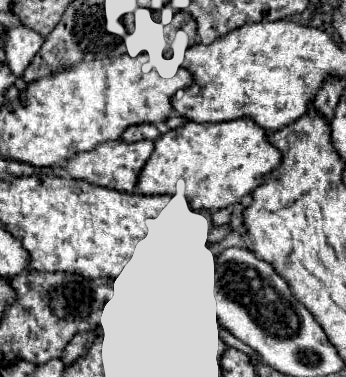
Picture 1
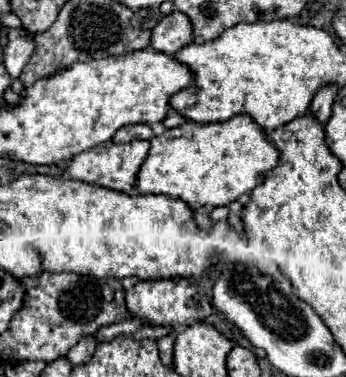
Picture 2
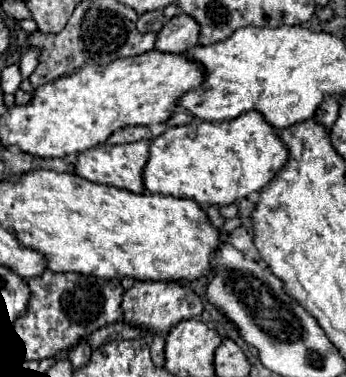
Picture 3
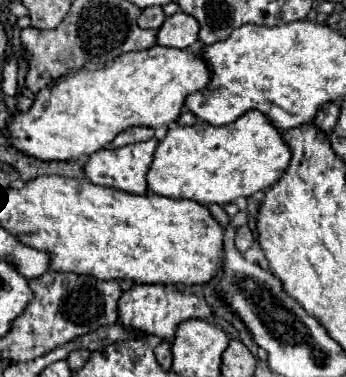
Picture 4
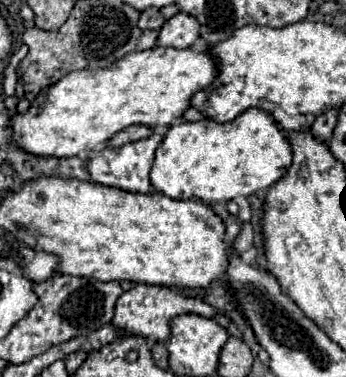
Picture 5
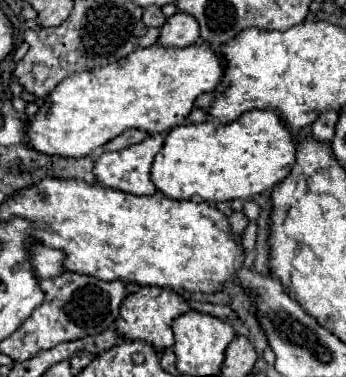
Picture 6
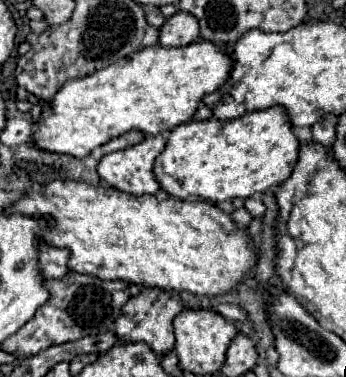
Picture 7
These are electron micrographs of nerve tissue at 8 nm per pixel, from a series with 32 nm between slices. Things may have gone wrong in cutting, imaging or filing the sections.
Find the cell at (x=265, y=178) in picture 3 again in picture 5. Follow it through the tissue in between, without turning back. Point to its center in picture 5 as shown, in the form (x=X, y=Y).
(x=218, y=162)

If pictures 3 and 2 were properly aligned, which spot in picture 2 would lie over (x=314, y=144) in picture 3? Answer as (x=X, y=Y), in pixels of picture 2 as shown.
(x=309, y=145)

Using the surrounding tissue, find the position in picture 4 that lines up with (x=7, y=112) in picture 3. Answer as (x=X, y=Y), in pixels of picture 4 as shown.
(x=7, y=117)

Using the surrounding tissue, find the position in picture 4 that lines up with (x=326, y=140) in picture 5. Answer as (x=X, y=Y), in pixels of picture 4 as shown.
(x=327, y=138)

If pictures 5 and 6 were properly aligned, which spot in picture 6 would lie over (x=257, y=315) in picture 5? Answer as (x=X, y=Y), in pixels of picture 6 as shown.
(x=259, y=314)

